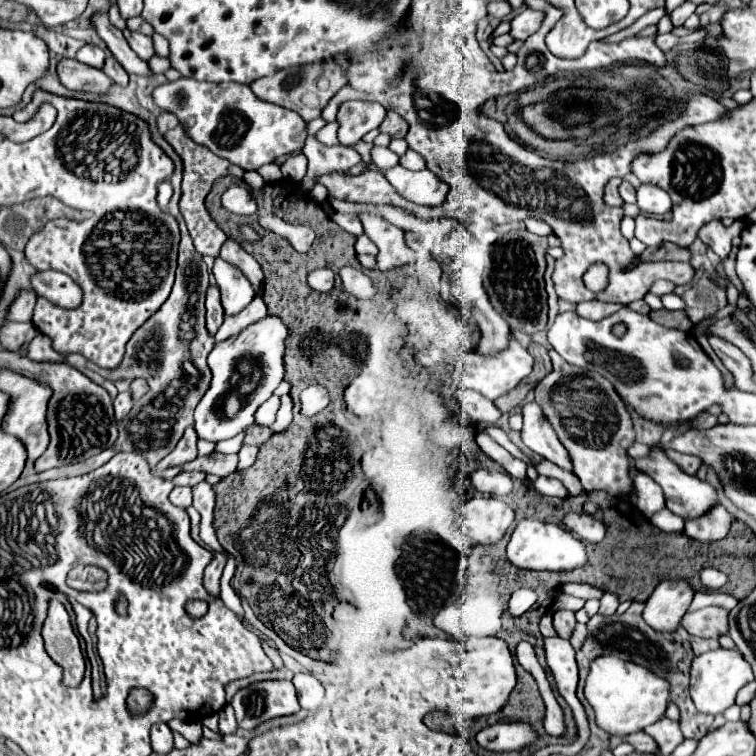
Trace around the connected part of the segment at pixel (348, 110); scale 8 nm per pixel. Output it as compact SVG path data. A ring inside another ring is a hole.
M345 101L337 113L337 137L341 145L353 145L361 141L365 133L381 125L385 113L385 107L381 107L377 101Z

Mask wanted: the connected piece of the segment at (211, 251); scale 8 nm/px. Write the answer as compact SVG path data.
M163 111L157 119L157 125L159 125L159 131L161 135L169 141L169 145L177 151L177 155L183 159L183 183L181 183L181 201L179 201L179 209L181 209L181 215L187 223L187 229L191 233L191 239L195 243L195 249L201 253L201 255L213 255L217 257L219 251L221 251L221 243L225 243L227 235L223 233L223 229L213 223L211 215L207 213L205 209L205 197L209 195L211 191L211 185L215 183L215 179L219 177L225 177L225 175L235 175L235 177L243 177L243 169L217 157L215 153L211 153L205 145L199 145L195 143L181 127L181 123L177 123L177 117L175 115L169 115L167 111Z

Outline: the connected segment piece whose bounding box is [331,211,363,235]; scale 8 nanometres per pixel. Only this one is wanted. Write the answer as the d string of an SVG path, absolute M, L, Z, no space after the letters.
M333 211L333 221L339 225L339 227L343 227L347 233L351 233L351 235L361 235L363 233L363 227L361 227L361 223L359 223L359 219L355 217L355 215L341 215L341 213L337 213L337 211Z

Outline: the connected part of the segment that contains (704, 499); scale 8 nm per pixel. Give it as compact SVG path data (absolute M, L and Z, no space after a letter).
M651 449L649 457L645 457L645 459L637 459L635 463L637 463L637 469L649 473L649 475L659 483L659 487L661 487L663 493L665 493L665 505L667 505L675 515L679 515L679 517L683 517L683 519L703 515L705 511L709 511L709 509L717 503L715 489L713 489L709 483L697 479L695 475L687 475L687 473L683 473L683 471L681 471L681 469L679 469L679 467L677 467L677 465L675 465L675 463L663 453L663 451L655 451L655 449Z

